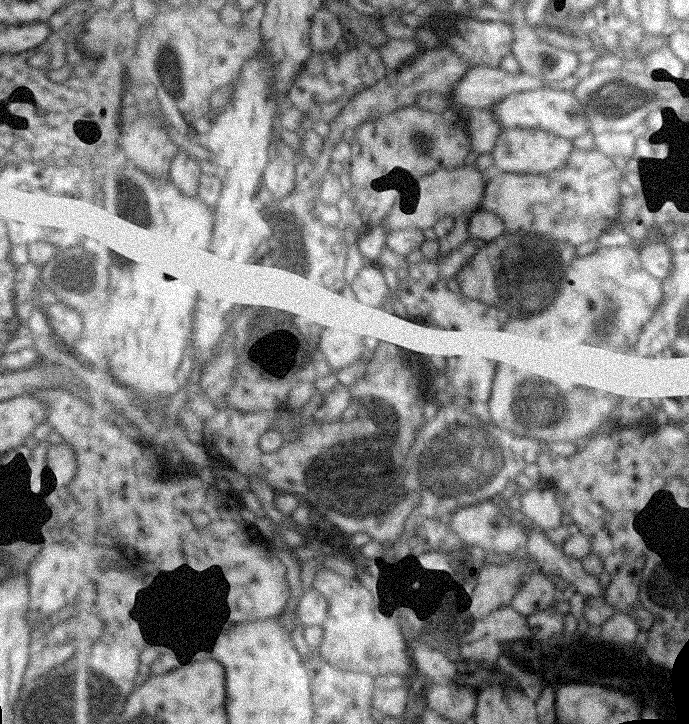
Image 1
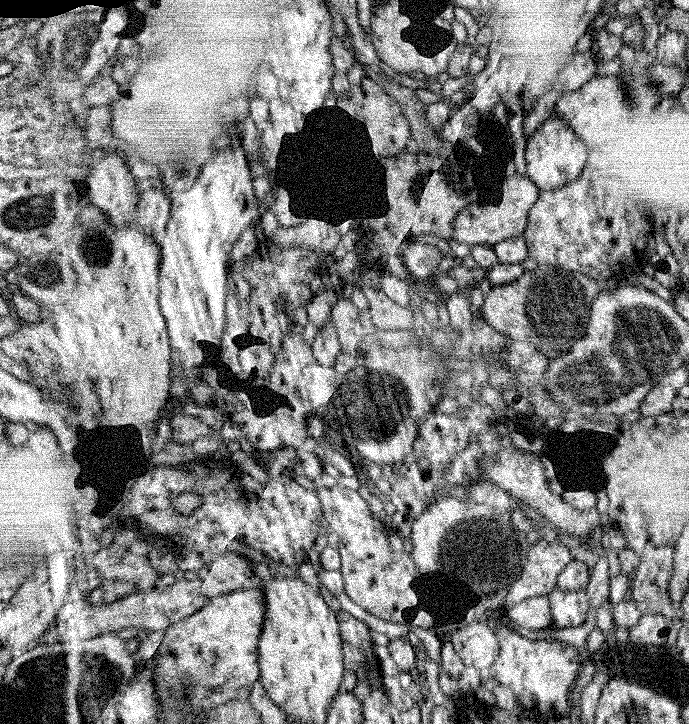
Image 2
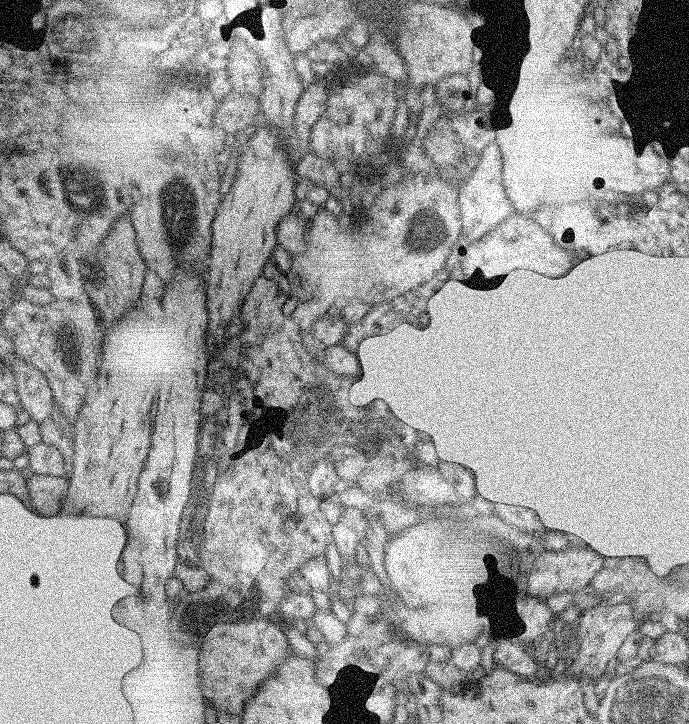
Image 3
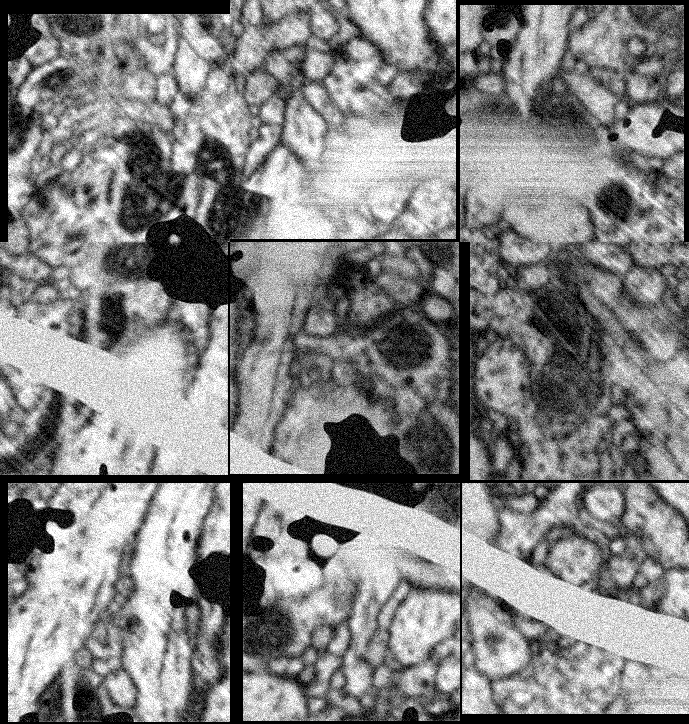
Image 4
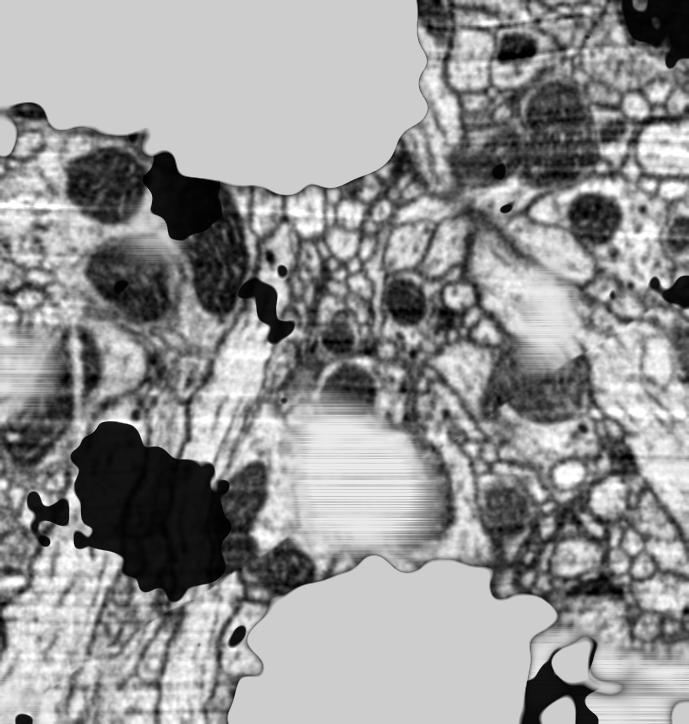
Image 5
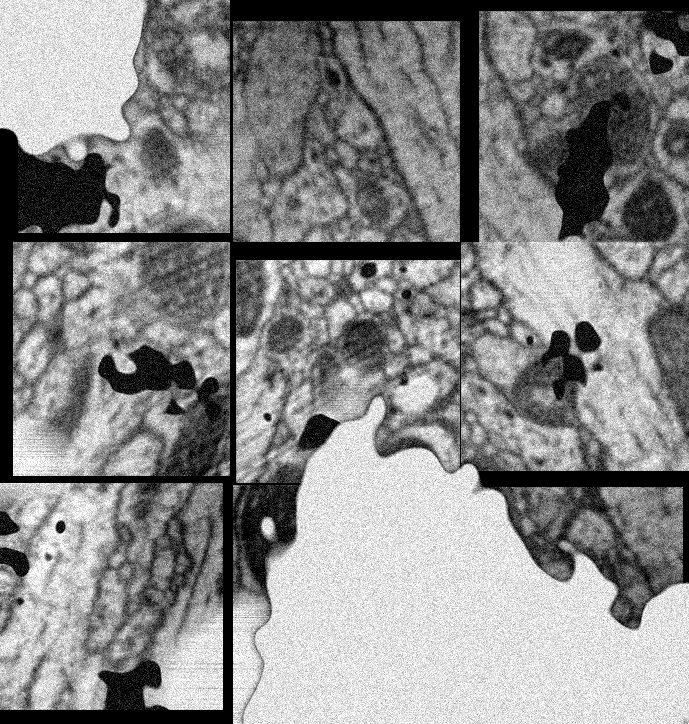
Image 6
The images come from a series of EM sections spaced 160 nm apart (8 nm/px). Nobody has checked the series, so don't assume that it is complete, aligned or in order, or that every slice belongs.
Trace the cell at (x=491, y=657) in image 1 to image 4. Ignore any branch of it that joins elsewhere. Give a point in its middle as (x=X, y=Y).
(x=576, y=561)

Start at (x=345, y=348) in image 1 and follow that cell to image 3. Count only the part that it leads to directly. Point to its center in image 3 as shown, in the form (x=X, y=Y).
(x=339, y=359)

